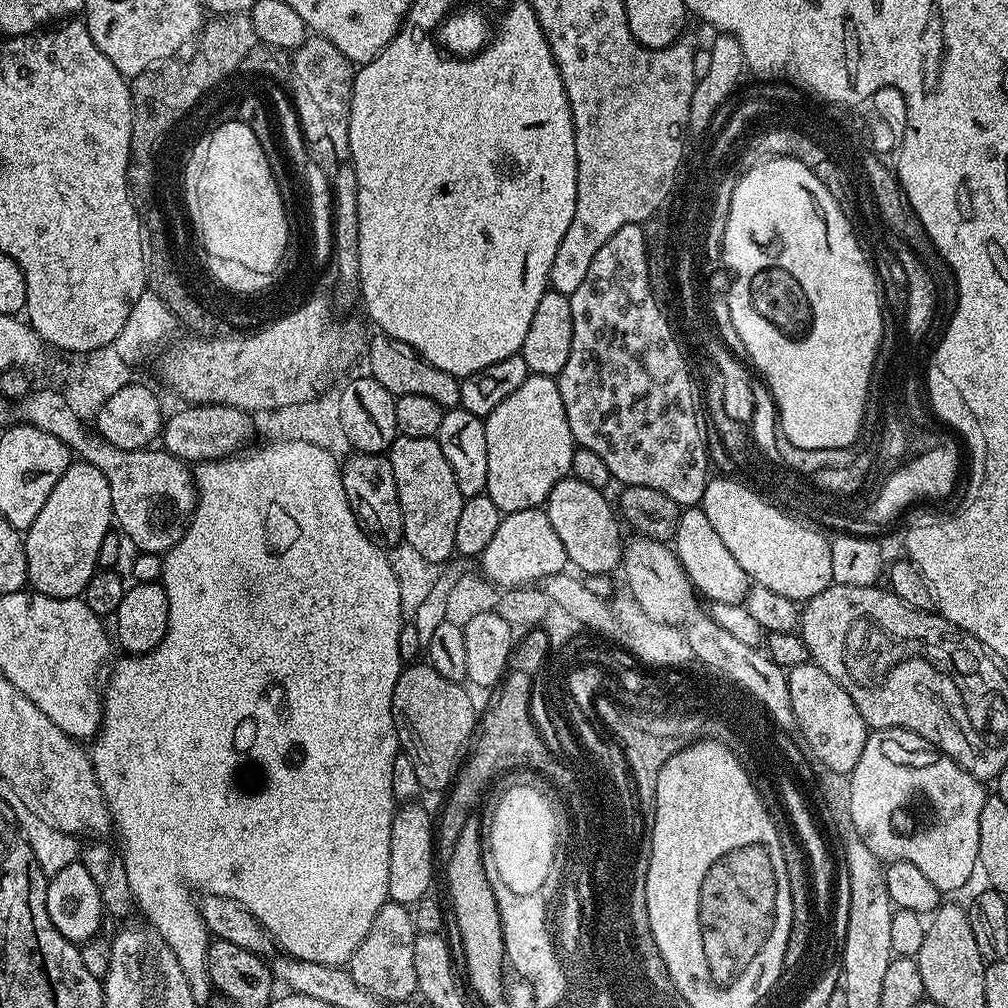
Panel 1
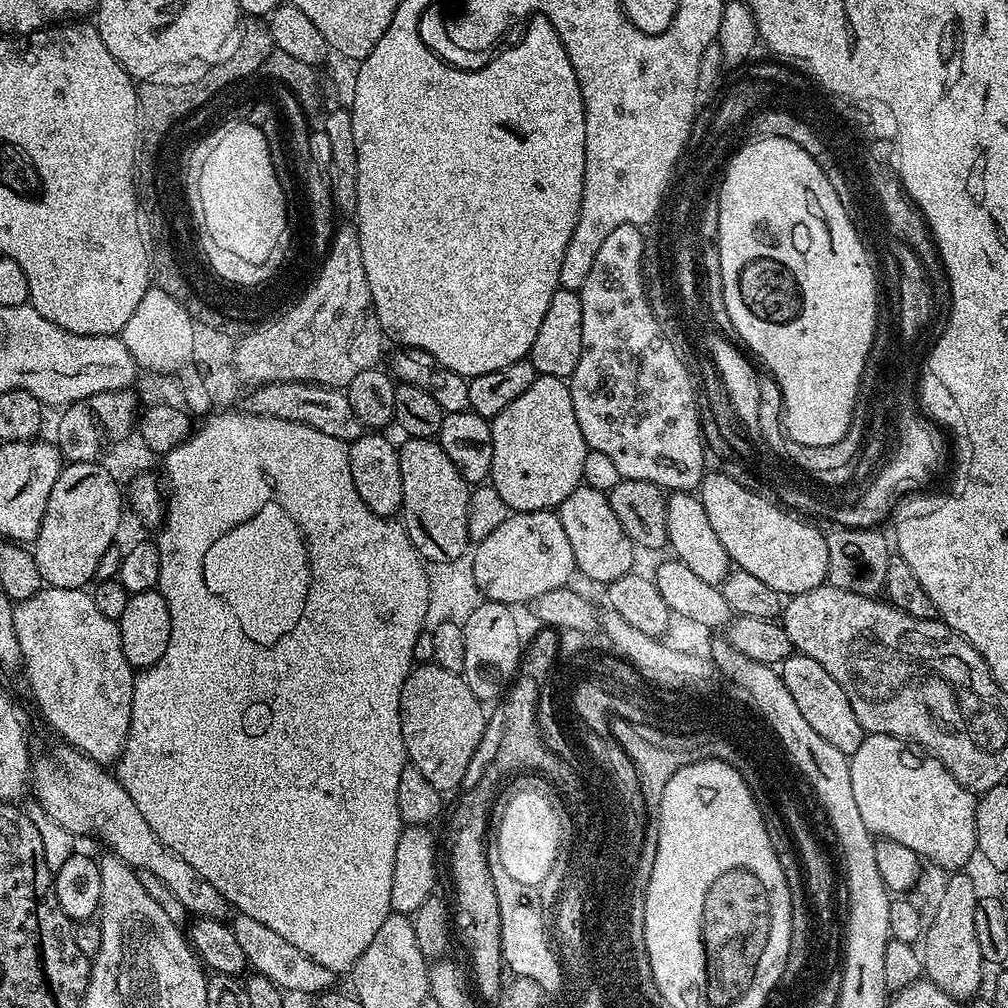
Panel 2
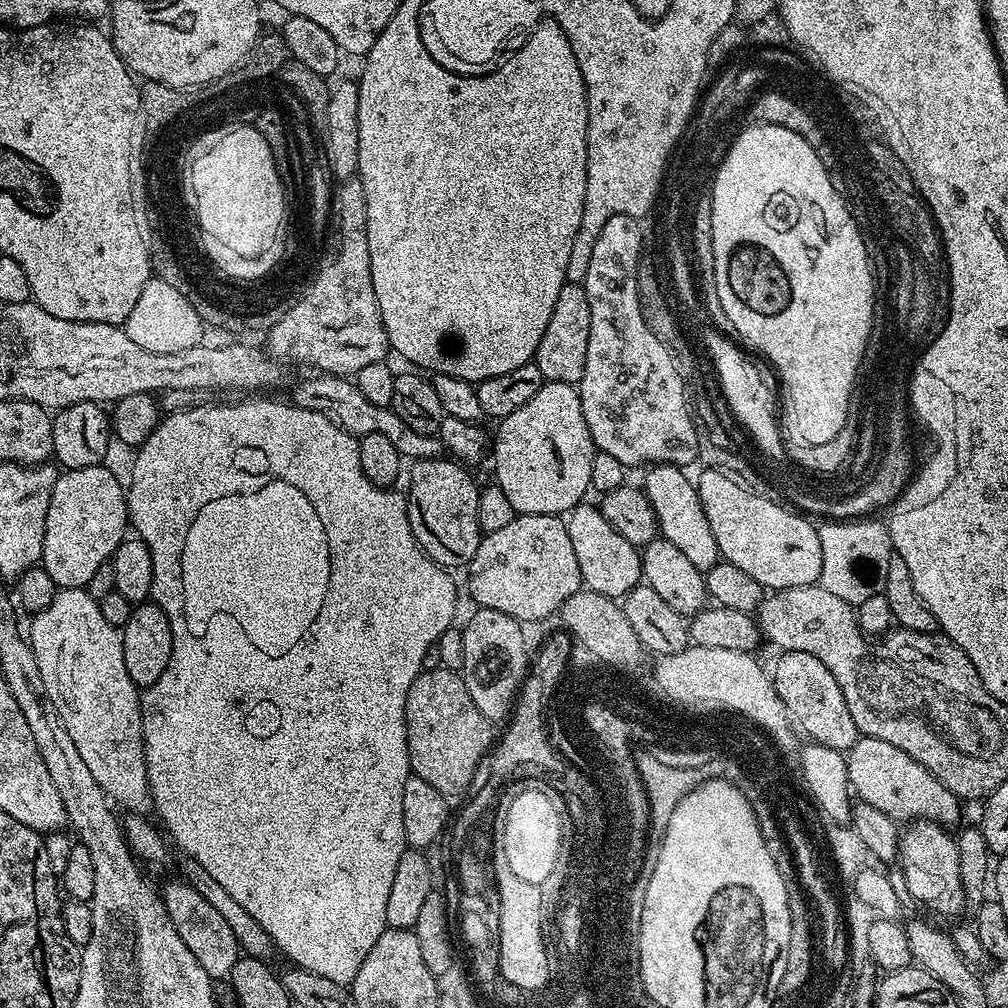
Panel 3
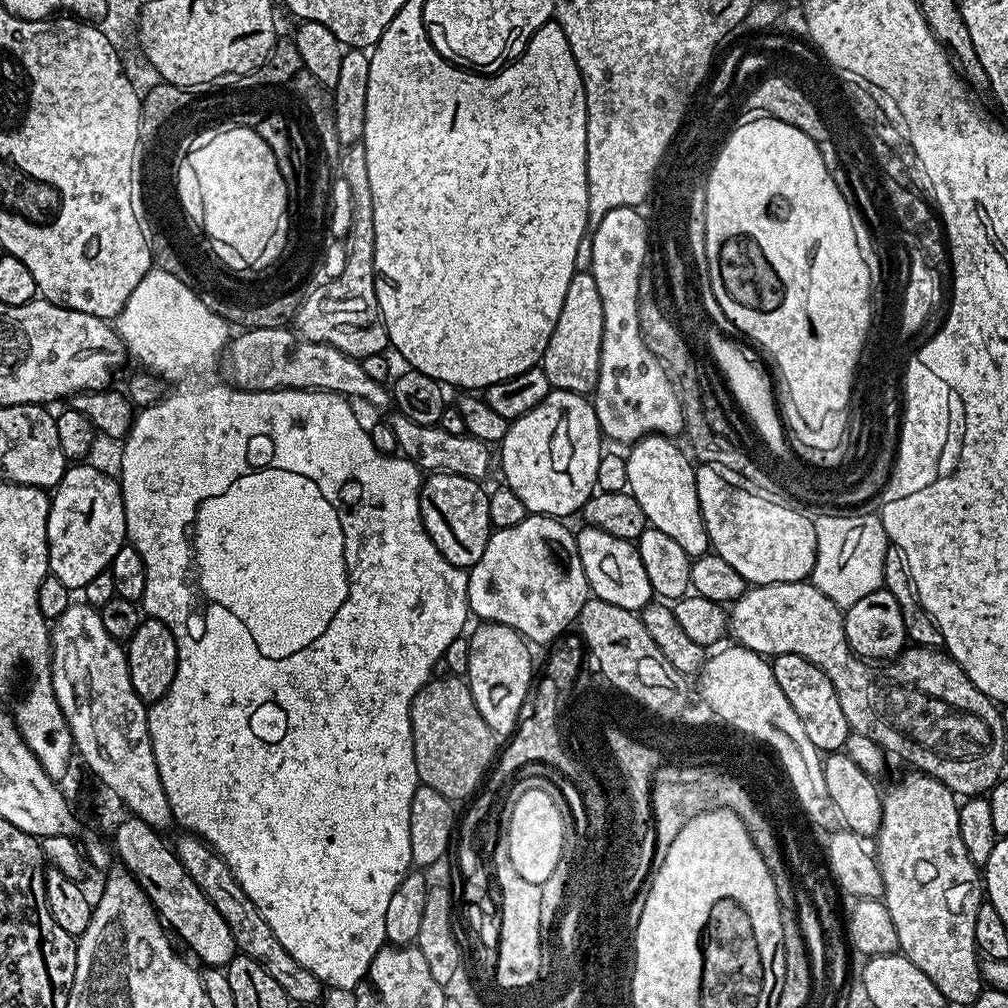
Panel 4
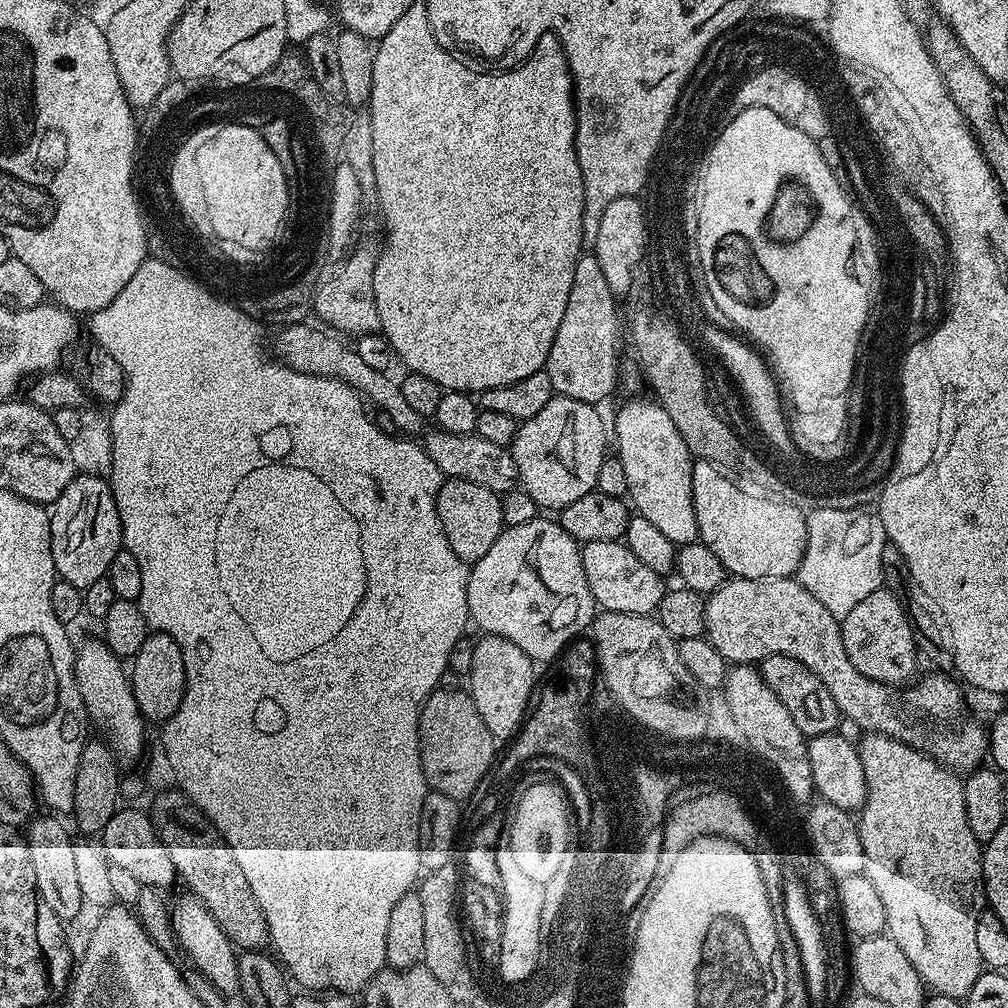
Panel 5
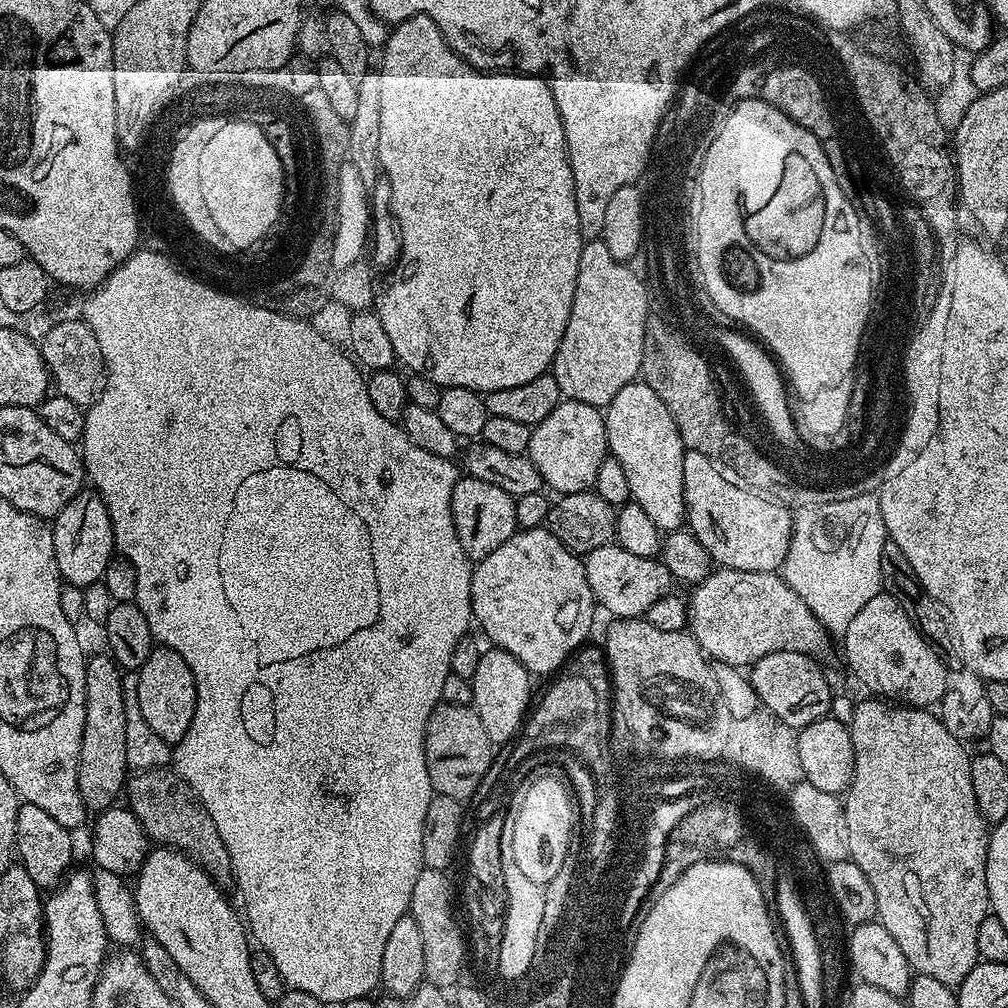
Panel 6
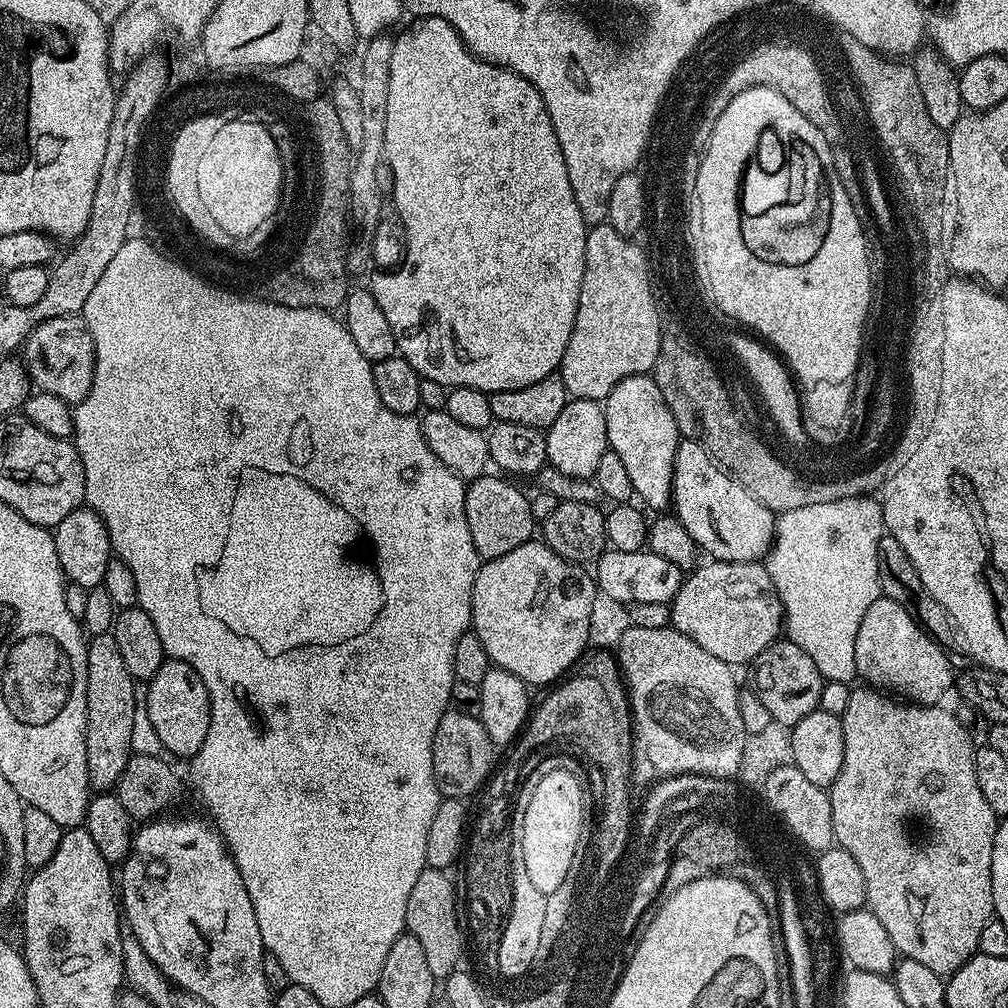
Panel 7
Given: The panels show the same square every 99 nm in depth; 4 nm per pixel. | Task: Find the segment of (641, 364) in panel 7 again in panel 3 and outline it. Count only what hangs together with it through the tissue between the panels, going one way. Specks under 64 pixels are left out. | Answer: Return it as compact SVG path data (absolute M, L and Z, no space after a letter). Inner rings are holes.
M565 282L562 290L558 290L554 314L550 314L550 322L546 322L542 342L538 342L534 357L534 363L538 370L542 370L545 381L579 385L582 370L586 370L586 342L590 342L590 302L586 302L586 290L583 283Z

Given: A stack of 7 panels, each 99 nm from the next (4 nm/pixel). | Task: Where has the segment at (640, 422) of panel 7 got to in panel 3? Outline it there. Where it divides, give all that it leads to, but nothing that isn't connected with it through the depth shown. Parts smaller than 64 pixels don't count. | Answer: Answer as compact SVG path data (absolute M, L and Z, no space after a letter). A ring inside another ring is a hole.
M657 464L649 467L642 481L644 492L650 498L650 506L654 506L658 532L681 552L699 572L707 574L722 557L718 550L718 542L714 542L714 530L710 530L710 522L706 522L706 514L702 510L700 495L696 492L695 483L690 479L683 467L675 464Z

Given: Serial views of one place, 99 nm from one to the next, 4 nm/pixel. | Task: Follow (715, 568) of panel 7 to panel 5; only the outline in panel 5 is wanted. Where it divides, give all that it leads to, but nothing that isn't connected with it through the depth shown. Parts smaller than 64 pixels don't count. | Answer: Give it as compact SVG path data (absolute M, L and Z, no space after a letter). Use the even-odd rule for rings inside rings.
M745 576L729 578L721 588L707 597L704 626L706 639L714 650L733 665L755 665L774 654L782 654L786 658L802 662L802 666L806 666L806 670L810 670L810 674L817 676L822 686L830 690L830 698L834 698L841 717L858 722L864 732L886 734L914 750L933 756L938 763L945 768L951 768L957 774L975 772L985 763L988 756L988 734L985 725L980 725L974 717L968 716L967 710L964 709L964 696L960 693L961 685L955 679L952 681L948 674L924 677L921 675L907 686L896 687L866 677L847 657L840 637L841 621L834 614L830 614L830 610L826 610L826 606L822 606L822 602L818 602L818 598L810 594L810 590L803 588L799 579L786 576L769 580L751 580Z

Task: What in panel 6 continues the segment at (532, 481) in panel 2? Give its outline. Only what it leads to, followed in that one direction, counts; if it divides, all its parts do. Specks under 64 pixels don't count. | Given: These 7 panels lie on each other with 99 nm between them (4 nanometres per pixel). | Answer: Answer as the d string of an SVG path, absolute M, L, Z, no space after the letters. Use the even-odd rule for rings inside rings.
M564 400L541 424L532 428L532 437L528 443L526 455L538 468L538 474L542 474L545 485L549 489L553 488L556 494L589 491L598 478L598 466L602 466L604 459L610 455L608 435L604 425L604 412L586 402Z

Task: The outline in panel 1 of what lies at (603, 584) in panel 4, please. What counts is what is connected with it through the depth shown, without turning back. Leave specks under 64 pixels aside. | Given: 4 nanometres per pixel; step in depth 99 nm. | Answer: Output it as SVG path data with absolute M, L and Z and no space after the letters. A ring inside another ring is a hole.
M565 478L550 490L546 501L546 511L550 522L554 525L554 531L558 533L558 538L562 538L562 546L566 546L569 565L574 569L581 568L588 576L606 576L621 567L624 559L625 537L620 537L621 521L618 519L617 509L610 501L604 497L605 493L594 486L586 486L586 482L575 478Z

